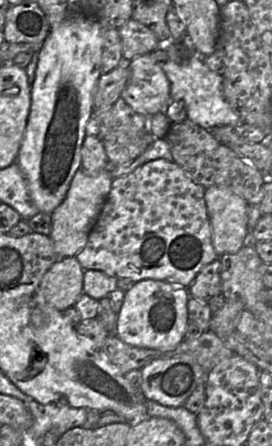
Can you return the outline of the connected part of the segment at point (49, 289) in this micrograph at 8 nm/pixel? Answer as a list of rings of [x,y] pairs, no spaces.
[[[65,257],[55,262],[44,274],[33,295],[63,312],[73,307],[83,293],[84,269],[75,257]]]

